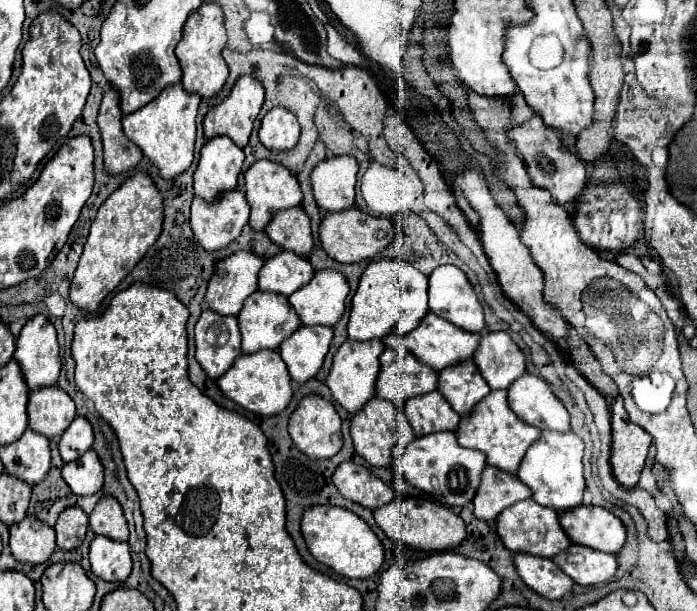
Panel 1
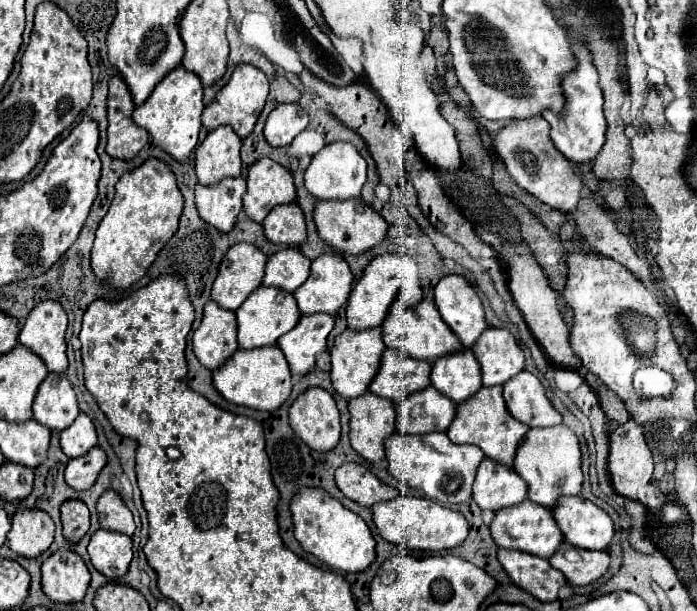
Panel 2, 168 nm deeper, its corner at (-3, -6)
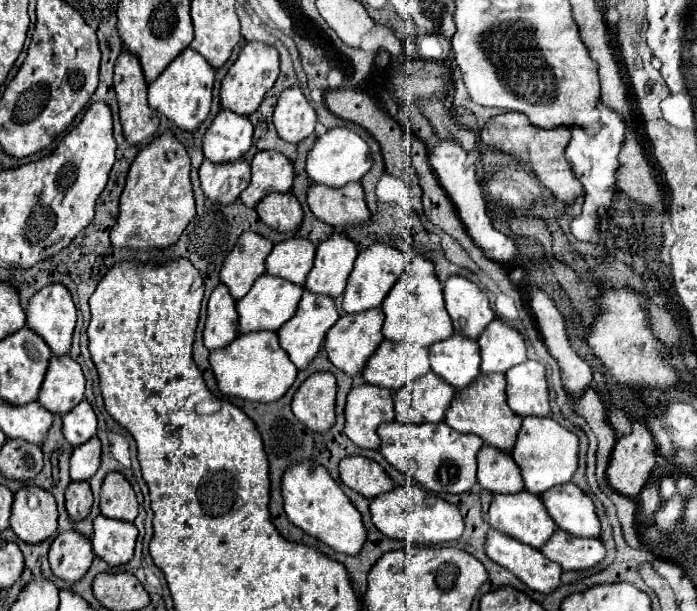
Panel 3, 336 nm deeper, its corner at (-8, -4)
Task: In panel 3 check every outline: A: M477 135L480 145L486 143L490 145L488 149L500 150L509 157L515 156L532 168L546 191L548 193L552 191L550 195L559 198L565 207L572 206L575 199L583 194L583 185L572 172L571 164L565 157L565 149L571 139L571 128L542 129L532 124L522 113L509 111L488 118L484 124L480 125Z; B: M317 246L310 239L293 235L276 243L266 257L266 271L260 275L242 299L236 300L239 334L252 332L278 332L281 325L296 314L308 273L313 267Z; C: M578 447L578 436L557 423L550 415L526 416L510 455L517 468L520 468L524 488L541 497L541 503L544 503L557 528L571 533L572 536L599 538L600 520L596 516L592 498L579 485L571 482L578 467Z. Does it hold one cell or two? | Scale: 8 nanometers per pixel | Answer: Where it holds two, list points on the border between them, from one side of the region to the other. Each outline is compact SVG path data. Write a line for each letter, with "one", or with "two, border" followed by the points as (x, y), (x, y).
A: one
B: two, border (265, 272), (281, 276), (303, 287)
C: two, border (570, 481), (557, 484), (539, 495)

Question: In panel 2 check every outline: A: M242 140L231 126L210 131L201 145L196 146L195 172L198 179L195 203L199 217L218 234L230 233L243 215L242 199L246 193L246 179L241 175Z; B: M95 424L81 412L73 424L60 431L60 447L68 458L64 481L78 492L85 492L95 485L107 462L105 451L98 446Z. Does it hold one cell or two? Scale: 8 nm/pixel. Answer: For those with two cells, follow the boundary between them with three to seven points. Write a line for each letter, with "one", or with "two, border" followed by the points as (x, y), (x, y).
A: two, border (240, 176), (223, 178), (211, 185), (198, 184)
B: two, border (97, 446), (95, 445), (84, 454), (68, 460)

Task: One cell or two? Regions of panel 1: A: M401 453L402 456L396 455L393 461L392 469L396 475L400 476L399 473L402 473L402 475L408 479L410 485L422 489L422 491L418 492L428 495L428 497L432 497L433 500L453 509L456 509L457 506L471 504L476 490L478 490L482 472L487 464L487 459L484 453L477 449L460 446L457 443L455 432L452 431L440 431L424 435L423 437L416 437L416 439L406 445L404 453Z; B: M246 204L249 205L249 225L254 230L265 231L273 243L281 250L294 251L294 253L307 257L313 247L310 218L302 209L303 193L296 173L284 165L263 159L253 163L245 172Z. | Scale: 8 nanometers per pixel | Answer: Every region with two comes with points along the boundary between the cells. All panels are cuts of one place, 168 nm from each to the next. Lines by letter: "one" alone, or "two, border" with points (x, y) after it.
A: one
B: two, border (300, 206), (276, 210), (263, 230)

